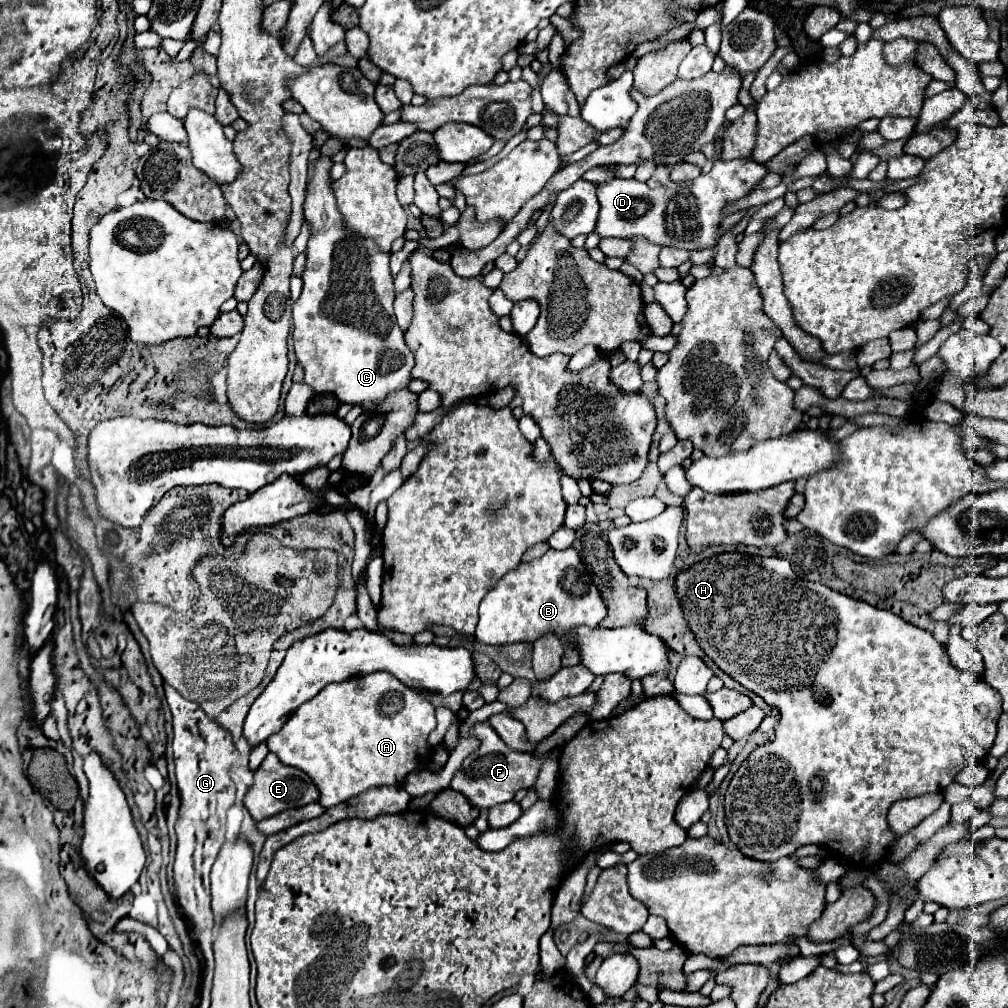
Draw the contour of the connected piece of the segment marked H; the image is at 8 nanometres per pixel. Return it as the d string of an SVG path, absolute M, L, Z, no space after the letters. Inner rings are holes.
M718 554L712 556L684 572L678 574L676 578L676 588L678 596L682 600L684 616L696 634L698 644L702 650L736 682L740 682L746 690L758 694L764 698L766 704L778 708L780 720L776 726L776 740L768 742L760 748L756 748L740 766L736 776L732 778L728 790L726 790L726 826L728 826L728 836L730 840L742 850L744 856L764 860L764 862L774 862L784 856L792 856L800 846L804 844L820 844L826 846L830 852L834 852L842 860L854 860L856 866L874 866L882 856L886 856L886 850L890 850L890 844L894 844L896 836L890 830L886 822L888 808L892 806L894 800L900 798L914 798L914 796L924 796L930 792L944 792L946 786L950 786L960 770L964 770L970 764L978 764L984 760L988 750L994 746L996 740L996 722L1002 714L1002 700L1000 694L984 680L976 678L972 672L958 670L950 664L948 652L938 640L930 634L924 632L922 628L916 628L896 614L888 610L880 610L876 606L870 606L866 602L854 600L850 596L838 594L830 590L824 584L814 584L800 580L794 570L790 568L788 560L784 558L762 558L762 556L746 556L746 554ZM872 854L878 854L880 858L872 858Z

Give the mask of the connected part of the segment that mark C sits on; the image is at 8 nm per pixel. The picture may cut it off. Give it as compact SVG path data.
M318 158L314 178L308 184L304 218L310 226L310 238L306 248L306 264L302 272L302 294L292 306L294 328L294 354L298 364L304 368L306 382L312 386L316 394L334 394L344 404L366 404L366 402L382 402L390 392L398 388L406 388L410 378L410 370L414 364L412 352L404 342L404 332L396 324L396 316L392 310L394 302L394 278L390 274L390 252L378 248L378 244L370 238L362 238L356 232L348 230L344 218L336 206L336 198L332 194L330 180L330 158Z

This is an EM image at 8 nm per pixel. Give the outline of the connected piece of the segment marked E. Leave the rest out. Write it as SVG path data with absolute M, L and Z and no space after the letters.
M272 752L254 772L254 784L244 796L244 806L256 822L290 808L300 808L310 802L316 802L316 788L312 788L312 780L308 780L304 772L296 772L296 768L284 768L284 764L280 764L276 756L272 756Z

